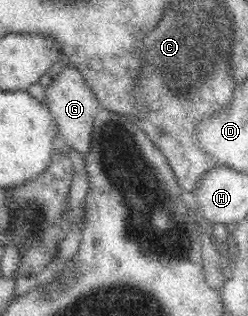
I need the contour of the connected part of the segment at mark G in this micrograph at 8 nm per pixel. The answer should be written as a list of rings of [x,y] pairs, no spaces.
[[[68,63],[63,64],[61,69],[59,74],[52,80],[52,83],[45,89],[43,102],[47,105],[49,113],[53,115],[58,136],[65,140],[66,146],[70,146],[81,158],[85,159],[89,148],[91,148],[93,122],[102,108],[92,89],[82,77],[82,73]]]

